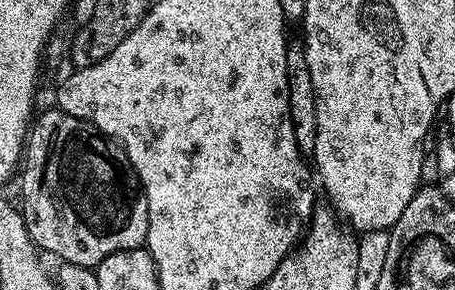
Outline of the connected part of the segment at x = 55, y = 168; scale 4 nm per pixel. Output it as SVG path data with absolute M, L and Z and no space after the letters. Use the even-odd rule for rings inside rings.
M59 109L45 111L32 120L25 141L21 175L21 204L29 235L42 252L58 255L58 260L80 267L96 268L103 257L127 249L145 247L147 237L147 197L125 152L105 138L92 123L76 119Z

